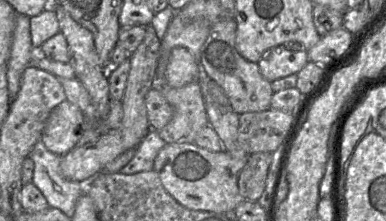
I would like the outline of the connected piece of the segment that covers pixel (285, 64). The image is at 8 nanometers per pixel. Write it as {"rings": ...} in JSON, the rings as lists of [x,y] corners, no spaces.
{"rings":[[[287,43],[271,49],[259,62],[262,76],[269,82],[297,74],[309,61],[307,50],[299,43]]]}

